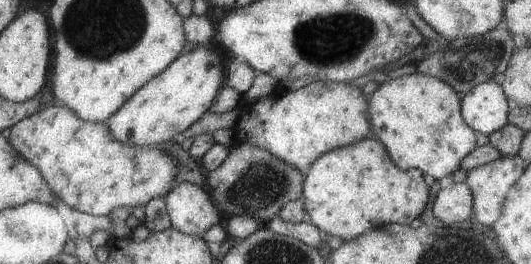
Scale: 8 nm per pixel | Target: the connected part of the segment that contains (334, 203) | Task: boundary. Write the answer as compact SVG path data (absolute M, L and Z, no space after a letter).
M369 136L353 145L340 147L323 155L310 165L304 177L302 200L311 222L329 236L337 235L343 241L351 241L364 232L378 227L401 223L411 225L415 217L420 217L428 203L430 189L425 184L424 173L418 169L402 170L395 167L385 146L375 137Z

